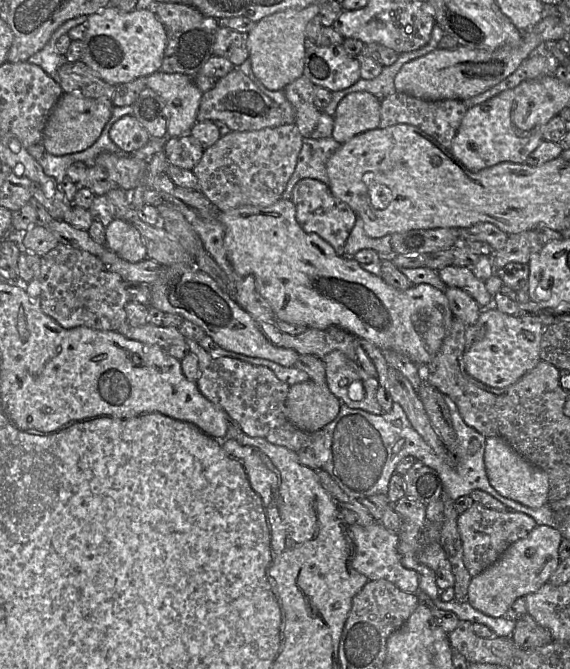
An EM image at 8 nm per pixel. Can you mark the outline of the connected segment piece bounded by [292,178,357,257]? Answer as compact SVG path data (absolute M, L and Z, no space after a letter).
M306 178L293 188L292 202L296 207L296 219L307 233L315 233L329 243L338 256L345 255L346 241L355 225L356 213L346 203L336 198L323 182Z

